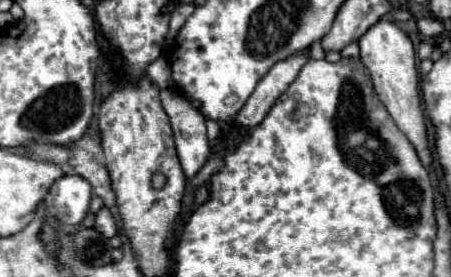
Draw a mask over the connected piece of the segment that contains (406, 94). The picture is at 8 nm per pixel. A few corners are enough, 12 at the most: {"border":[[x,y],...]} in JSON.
{"border":[[388,20],[360,38],[376,94],[430,166],[410,38]]}

